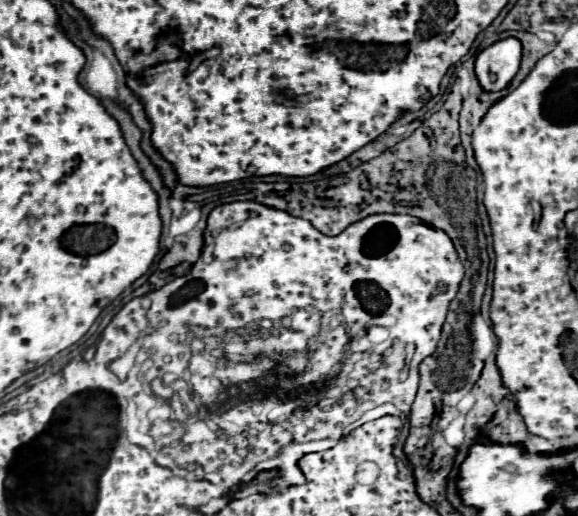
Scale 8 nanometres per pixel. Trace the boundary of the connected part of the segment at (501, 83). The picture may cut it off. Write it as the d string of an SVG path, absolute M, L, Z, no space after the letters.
M508 37L486 47L476 57L476 77L484 91L502 91L510 85L520 67L522 45L518 39Z

